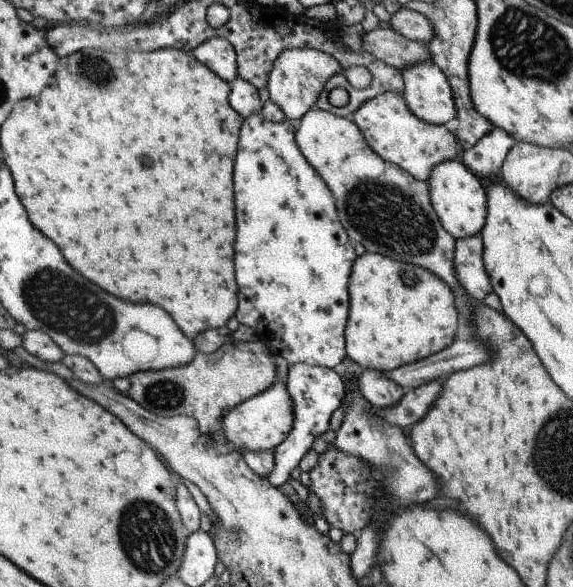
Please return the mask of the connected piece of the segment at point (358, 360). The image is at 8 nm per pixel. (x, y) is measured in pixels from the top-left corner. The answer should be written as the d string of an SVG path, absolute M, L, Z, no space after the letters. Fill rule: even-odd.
M364 252L350 270L345 326L345 357L359 370L384 373L450 346L458 326L458 313L452 290L428 270Z

